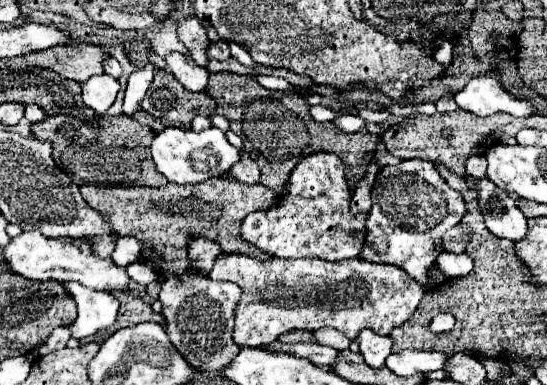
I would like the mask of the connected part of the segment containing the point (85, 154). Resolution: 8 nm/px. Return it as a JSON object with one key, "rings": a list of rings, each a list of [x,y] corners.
{"rings":[[[68,115],[46,117],[42,123],[30,127],[32,137],[50,141],[54,149],[54,161],[68,173],[68,177],[80,185],[166,185],[166,177],[156,171],[150,157],[150,143],[154,131],[140,125],[134,117],[126,115],[96,115],[94,121],[78,121]]]}

